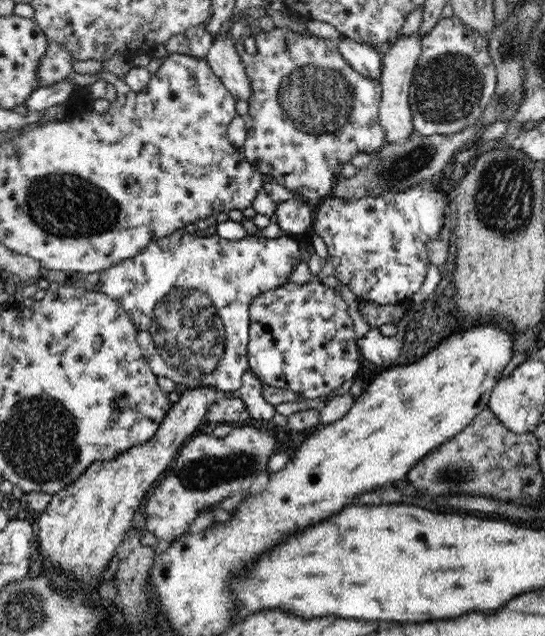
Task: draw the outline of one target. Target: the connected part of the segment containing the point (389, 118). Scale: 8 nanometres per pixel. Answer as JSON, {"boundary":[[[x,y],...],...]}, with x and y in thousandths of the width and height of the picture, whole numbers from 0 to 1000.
{"boundary":[[[761,49],[750,57],[734,57],[716,77],[699,85],[701,118],[695,129],[701,135],[701,149],[695,165],[695,195],[703,200],[708,225],[734,225],[761,209],[756,197],[756,173],[750,164],[750,140],[758,126],[767,90],[772,82],[774,55]]]}

